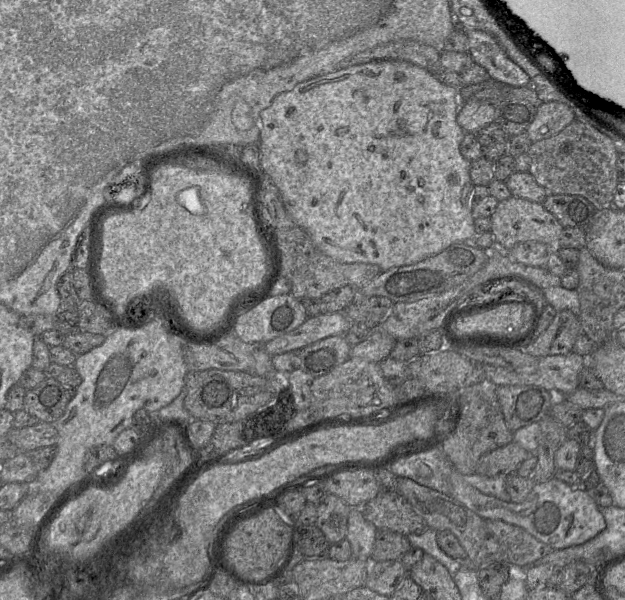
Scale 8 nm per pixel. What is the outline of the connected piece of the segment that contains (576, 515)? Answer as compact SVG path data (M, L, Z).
M453 468L449 477L450 495L485 520L501 520L523 528L552 549L584 544L606 528L606 521L594 498L583 487L572 487L556 478L535 484L523 503L505 502L486 495L465 481Z

